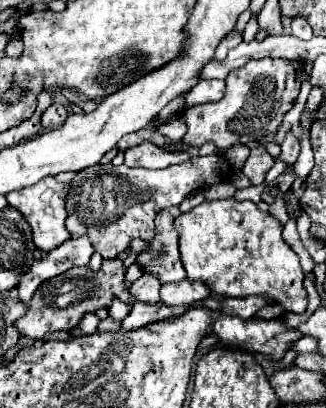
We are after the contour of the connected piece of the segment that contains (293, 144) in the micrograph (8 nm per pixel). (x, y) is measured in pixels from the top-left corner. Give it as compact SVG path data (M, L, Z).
M292 130L286 134L286 138L284 138L284 142L280 144L282 146L282 154L278 156L280 160L284 160L286 164L294 164L296 162L296 158L298 158L298 154L300 154L300 140L292 134Z

